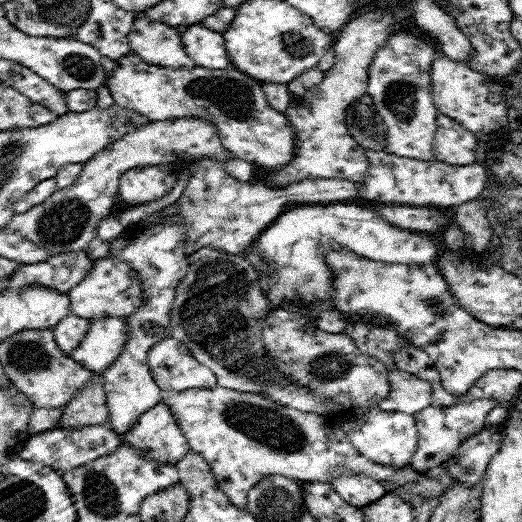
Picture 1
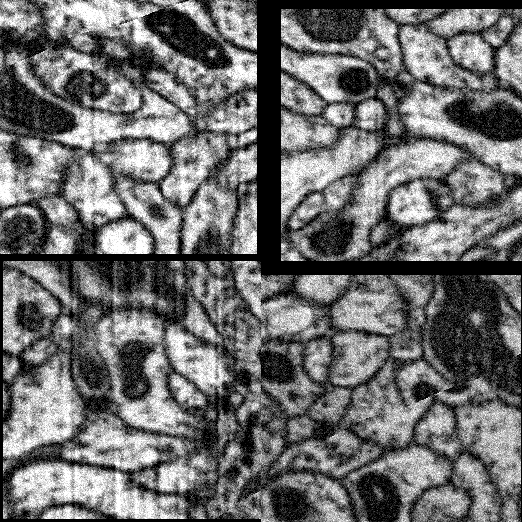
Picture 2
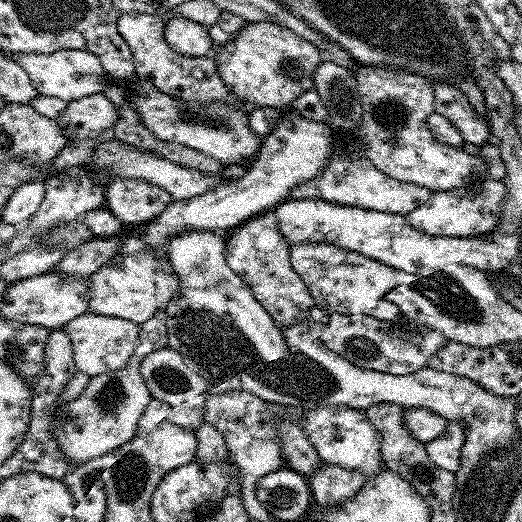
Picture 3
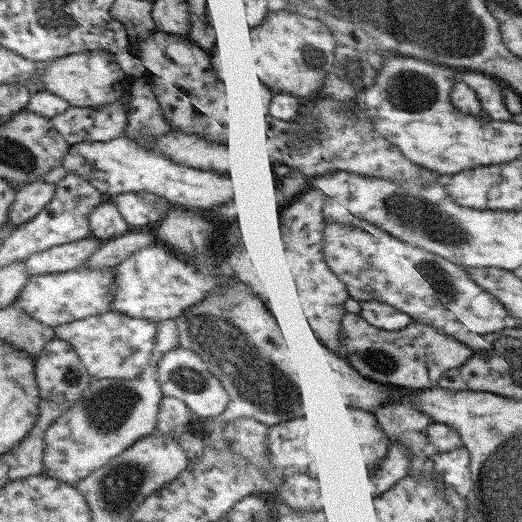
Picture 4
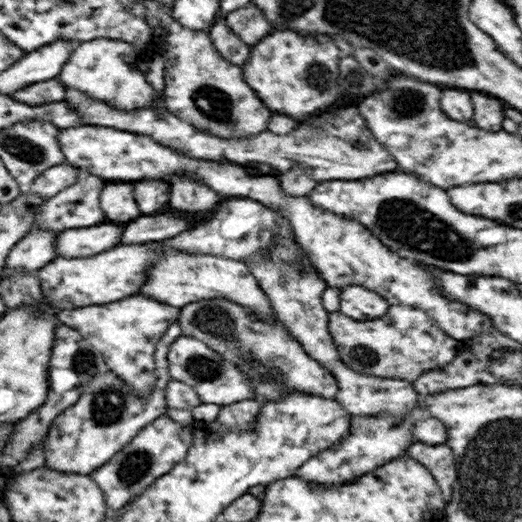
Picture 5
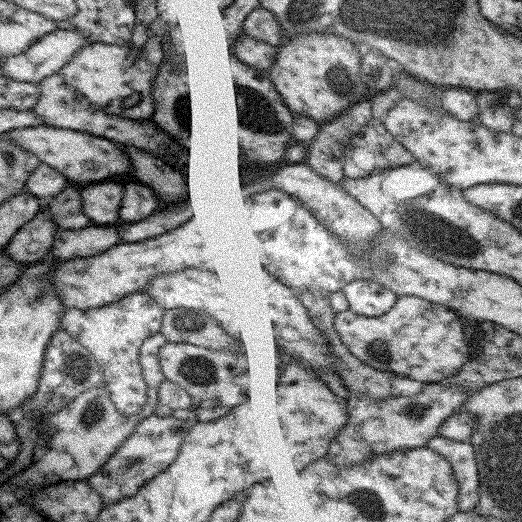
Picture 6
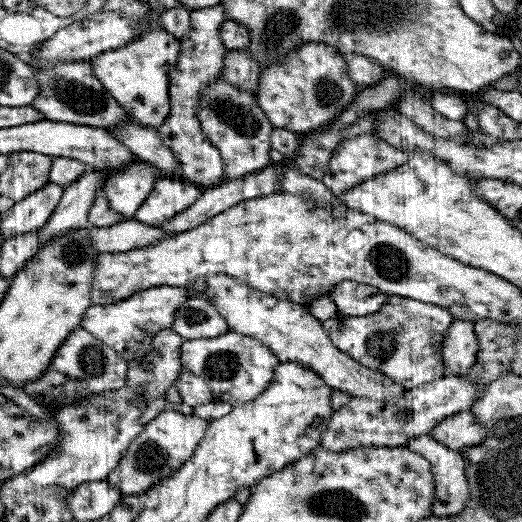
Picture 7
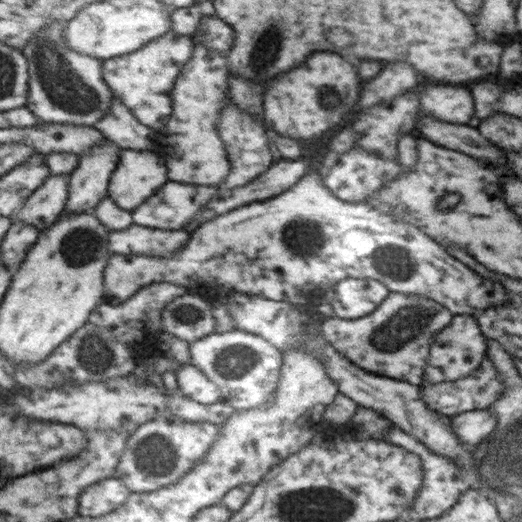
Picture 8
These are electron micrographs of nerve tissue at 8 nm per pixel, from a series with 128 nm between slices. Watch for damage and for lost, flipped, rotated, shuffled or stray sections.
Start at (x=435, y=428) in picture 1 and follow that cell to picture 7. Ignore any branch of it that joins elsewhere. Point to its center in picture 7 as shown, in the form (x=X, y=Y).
(x=452, y=494)

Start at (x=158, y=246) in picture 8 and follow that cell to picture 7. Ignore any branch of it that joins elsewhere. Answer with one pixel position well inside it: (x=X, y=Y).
(x=126, y=236)

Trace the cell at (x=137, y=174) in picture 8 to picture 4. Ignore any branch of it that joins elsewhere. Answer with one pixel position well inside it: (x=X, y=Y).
(x=104, y=222)

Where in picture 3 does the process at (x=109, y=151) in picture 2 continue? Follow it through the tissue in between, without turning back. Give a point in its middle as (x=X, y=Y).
(x=424, y=425)

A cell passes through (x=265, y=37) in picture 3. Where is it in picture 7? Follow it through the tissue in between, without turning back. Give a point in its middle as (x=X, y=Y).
(x=309, y=88)

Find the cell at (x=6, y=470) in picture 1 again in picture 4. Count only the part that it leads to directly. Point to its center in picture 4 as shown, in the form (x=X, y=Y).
(x=40, y=515)

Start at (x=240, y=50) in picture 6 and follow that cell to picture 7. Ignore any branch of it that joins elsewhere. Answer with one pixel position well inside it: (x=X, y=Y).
(x=241, y=70)

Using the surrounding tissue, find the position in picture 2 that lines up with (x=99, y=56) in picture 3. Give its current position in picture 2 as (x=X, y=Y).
(x=380, y=62)

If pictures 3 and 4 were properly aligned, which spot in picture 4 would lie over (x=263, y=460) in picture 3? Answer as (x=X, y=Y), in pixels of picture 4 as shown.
(x=245, y=481)

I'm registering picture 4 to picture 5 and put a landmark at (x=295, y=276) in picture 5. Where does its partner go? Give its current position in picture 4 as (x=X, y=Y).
(x=316, y=281)

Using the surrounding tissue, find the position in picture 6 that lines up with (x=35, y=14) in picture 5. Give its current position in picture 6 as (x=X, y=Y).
(x=23, y=17)

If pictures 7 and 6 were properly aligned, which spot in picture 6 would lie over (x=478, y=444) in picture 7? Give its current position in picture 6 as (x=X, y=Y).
(x=495, y=440)

